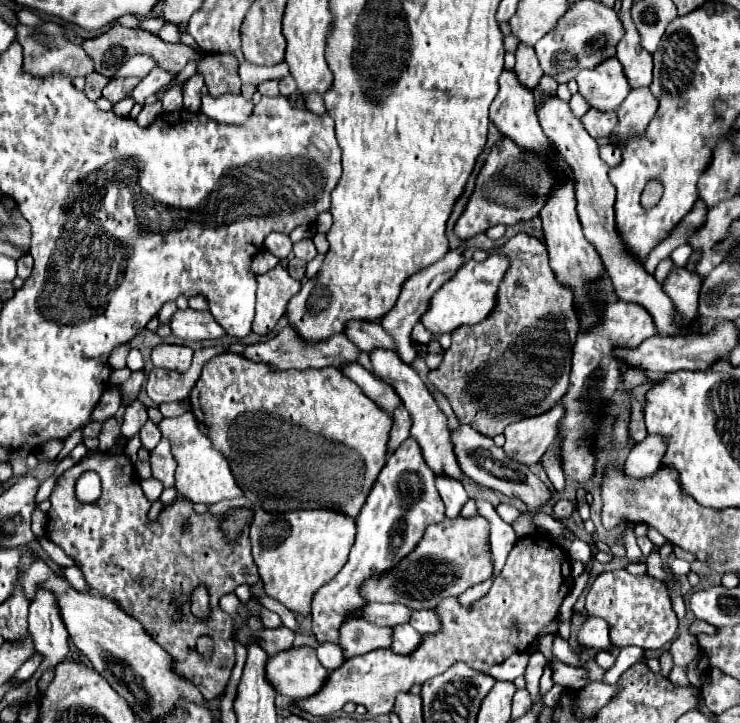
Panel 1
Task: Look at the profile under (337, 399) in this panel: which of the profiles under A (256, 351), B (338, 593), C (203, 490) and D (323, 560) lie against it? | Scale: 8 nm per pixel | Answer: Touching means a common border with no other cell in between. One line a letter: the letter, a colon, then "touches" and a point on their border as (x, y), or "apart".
A: touches (288, 368)
B: touches (372, 487)
C: touches (227, 463)
D: touches (310, 508)

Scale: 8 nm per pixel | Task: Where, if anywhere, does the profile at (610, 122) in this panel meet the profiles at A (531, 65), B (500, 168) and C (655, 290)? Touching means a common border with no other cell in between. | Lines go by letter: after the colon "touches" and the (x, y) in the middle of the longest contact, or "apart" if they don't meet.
A: apart
B: apart
C: touches (587, 130)

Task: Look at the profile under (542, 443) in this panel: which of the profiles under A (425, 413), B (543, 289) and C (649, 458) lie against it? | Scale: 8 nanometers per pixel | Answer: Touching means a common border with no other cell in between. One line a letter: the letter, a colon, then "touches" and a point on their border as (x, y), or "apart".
A: apart
B: touches (530, 416)
C: apart

